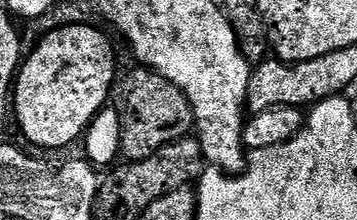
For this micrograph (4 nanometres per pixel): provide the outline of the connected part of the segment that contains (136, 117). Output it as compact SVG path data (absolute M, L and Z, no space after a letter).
M137 67L125 85L125 106L120 106L121 116L121 145L120 156L129 161L143 163L148 157L160 154L165 145L172 145L183 137L190 136L193 129L193 108L175 87L163 75L154 73L151 69Z

